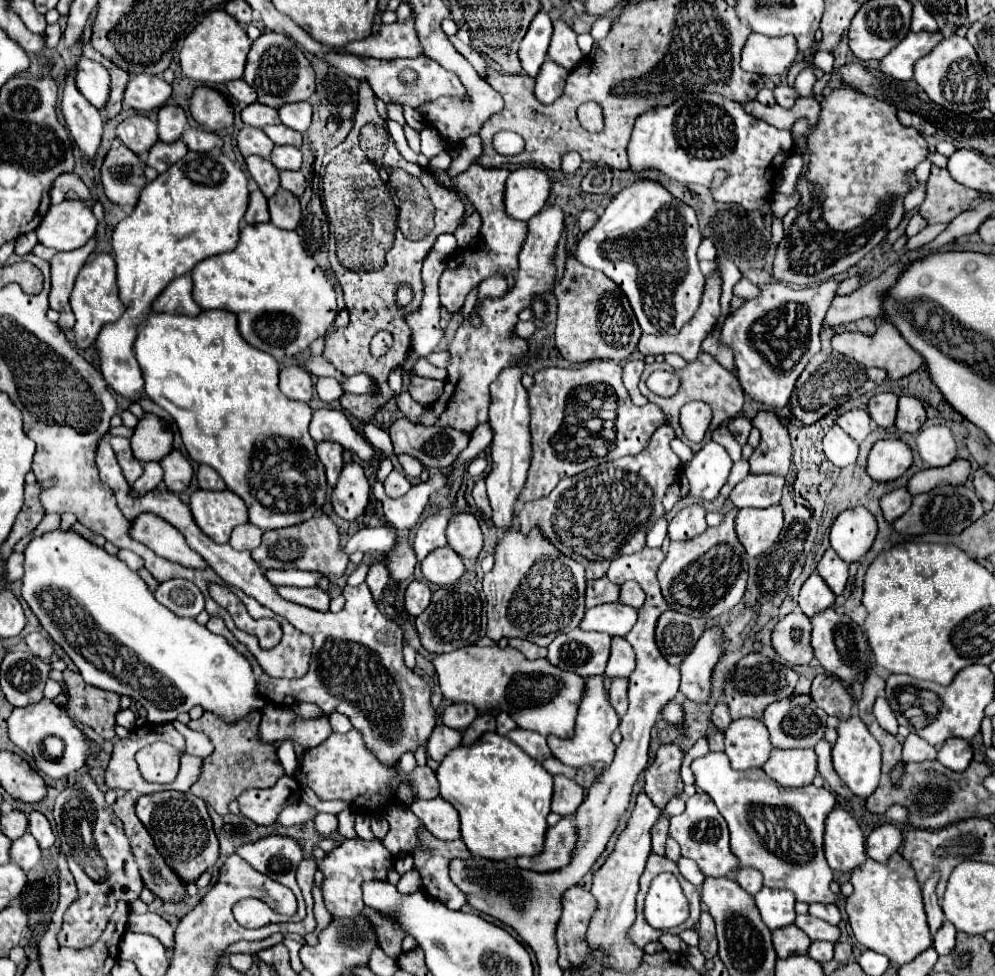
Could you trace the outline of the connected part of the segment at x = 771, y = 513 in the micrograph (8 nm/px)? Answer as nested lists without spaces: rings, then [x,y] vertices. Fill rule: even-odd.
[[[779,504],[769,508],[743,508],[737,514],[737,536],[749,556],[763,554],[783,530],[783,510]]]

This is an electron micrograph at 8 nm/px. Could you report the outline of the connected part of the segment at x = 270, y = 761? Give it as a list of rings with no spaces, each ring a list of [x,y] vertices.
[[[205,712],[199,720],[189,722],[189,728],[205,732],[215,746],[213,754],[205,758],[203,772],[199,780],[191,786],[191,792],[213,806],[217,814],[229,814],[227,802],[235,800],[245,788],[271,788],[277,778],[283,776],[283,766],[277,758],[273,742],[259,740],[259,722],[259,712],[251,712],[245,720],[239,720],[237,724],[225,724],[225,720],[213,716],[213,712]]]

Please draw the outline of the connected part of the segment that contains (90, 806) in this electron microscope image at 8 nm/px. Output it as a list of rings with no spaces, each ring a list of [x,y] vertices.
[[[81,774],[81,778],[71,788],[65,788],[55,798],[53,818],[57,824],[61,852],[67,856],[69,870],[75,876],[79,888],[79,898],[65,912],[59,942],[71,948],[83,948],[101,936],[119,900],[131,904],[139,898],[143,880],[131,854],[129,840],[125,838],[121,820],[105,802],[103,792],[89,774]]]

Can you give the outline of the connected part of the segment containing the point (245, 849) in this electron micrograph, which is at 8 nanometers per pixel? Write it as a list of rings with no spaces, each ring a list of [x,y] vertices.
[[[271,834],[253,844],[243,844],[237,854],[245,858],[255,870],[293,890],[295,870],[303,860],[303,848],[293,836]]]

